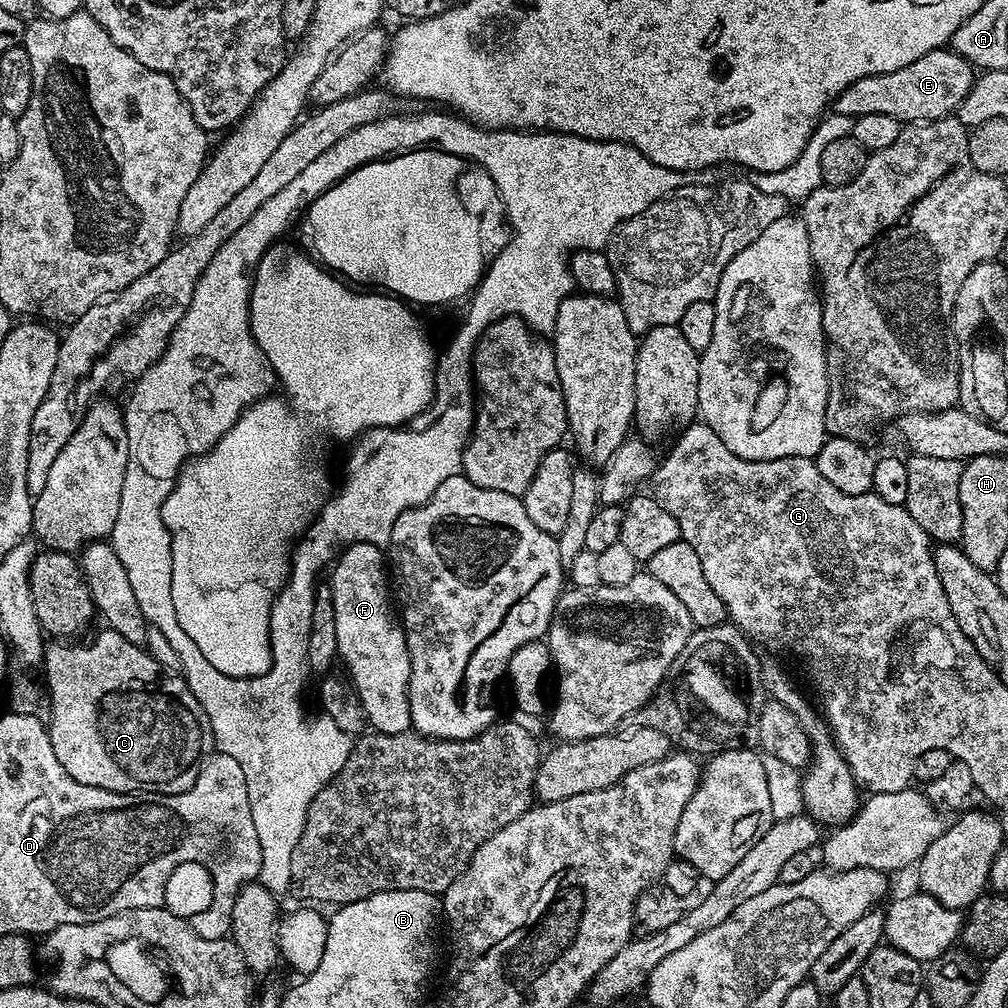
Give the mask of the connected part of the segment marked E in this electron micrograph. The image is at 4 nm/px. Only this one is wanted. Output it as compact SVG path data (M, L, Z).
M948 46L935 48L930 50L930 54L922 54L918 62L902 66L902 70L858 78L858 82L846 86L846 90L837 94L834 111L853 118L862 114L890 114L890 118L898 118L904 124L941 120L959 109L966 94L972 89L973 79L974 69L966 62L966 58Z

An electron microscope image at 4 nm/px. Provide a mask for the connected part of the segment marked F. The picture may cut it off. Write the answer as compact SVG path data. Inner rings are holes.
M370 542L349 544L335 557L331 571L334 623L338 625L338 656L348 667L347 675L356 697L360 699L365 721L382 734L407 732L412 728L408 697L410 654L403 623L394 611L394 600L390 595L385 549Z

